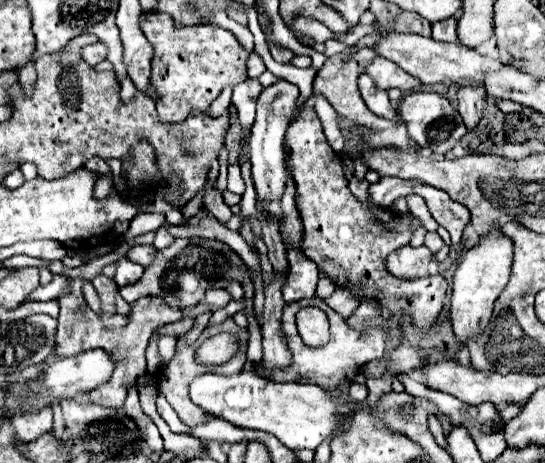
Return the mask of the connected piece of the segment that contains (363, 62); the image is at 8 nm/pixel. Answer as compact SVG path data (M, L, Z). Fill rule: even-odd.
M348 46L344 52L328 58L314 78L314 94L324 94L326 100L336 108L336 112L344 118L350 118L350 120L354 120L362 126L374 128L374 130L386 130L386 128L394 128L396 122L384 120L384 124L382 124L382 120L376 114L372 114L368 110L368 106L364 104L364 100L360 96L360 90L358 90L358 84L356 84L358 76L364 72L364 68L370 64L370 60L374 56L376 56L376 52L372 48L360 48L360 52L354 52L352 46Z

